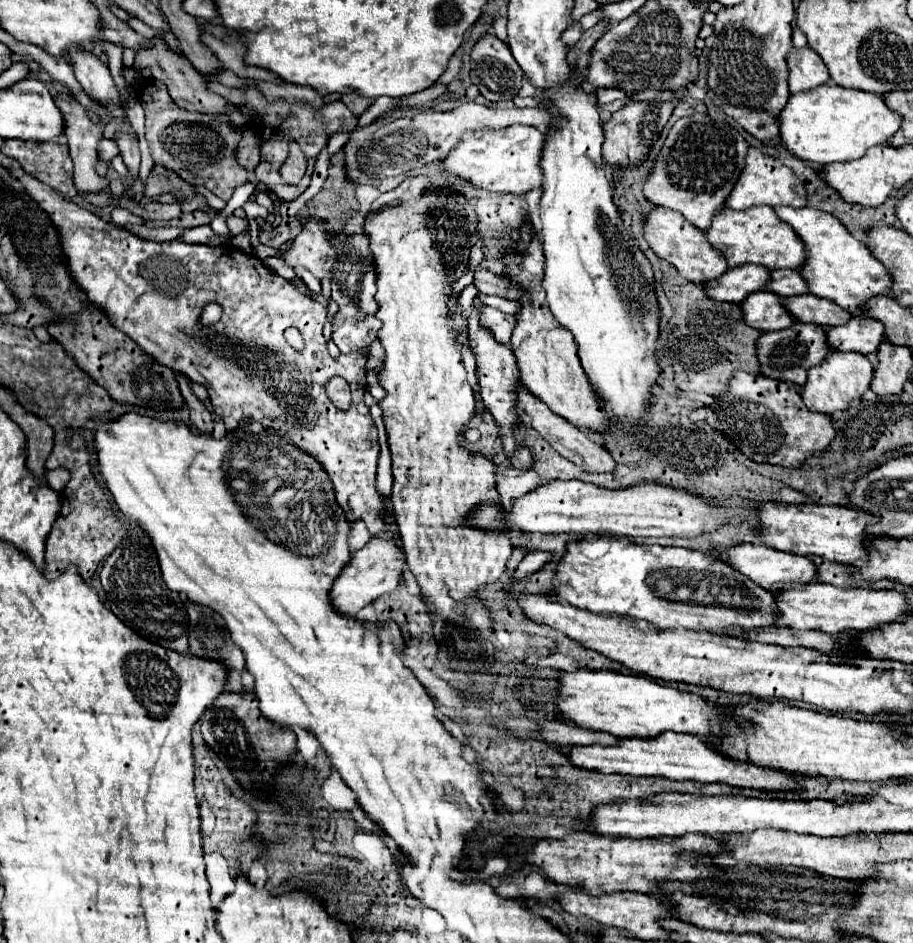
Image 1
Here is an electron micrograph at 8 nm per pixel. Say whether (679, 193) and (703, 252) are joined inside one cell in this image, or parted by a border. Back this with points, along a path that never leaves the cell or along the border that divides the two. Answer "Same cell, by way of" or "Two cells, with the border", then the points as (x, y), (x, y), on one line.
Two cells, with the border (657, 206), (679, 212), (689, 223), (703, 231)

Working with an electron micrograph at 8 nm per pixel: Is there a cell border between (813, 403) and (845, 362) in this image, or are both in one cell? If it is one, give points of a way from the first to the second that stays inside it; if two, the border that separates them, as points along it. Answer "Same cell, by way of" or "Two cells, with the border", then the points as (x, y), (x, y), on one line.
Same cell, by way of (829, 379)

